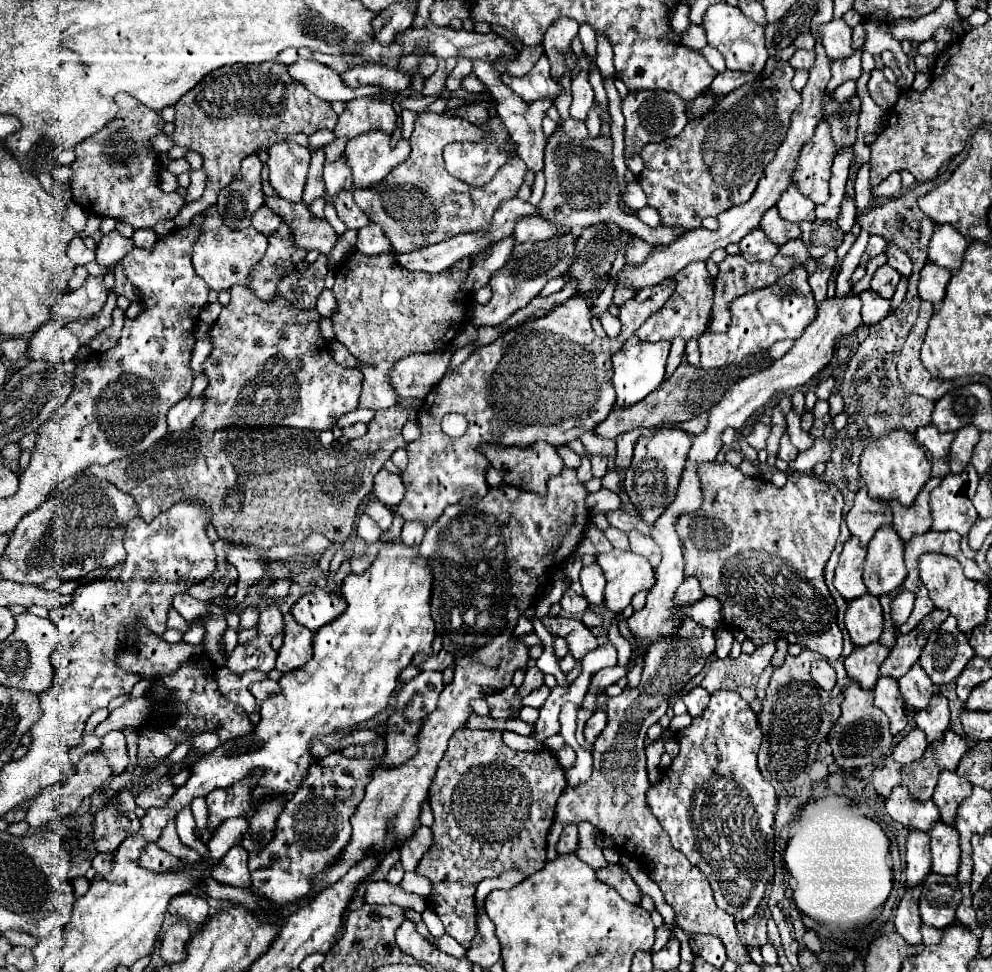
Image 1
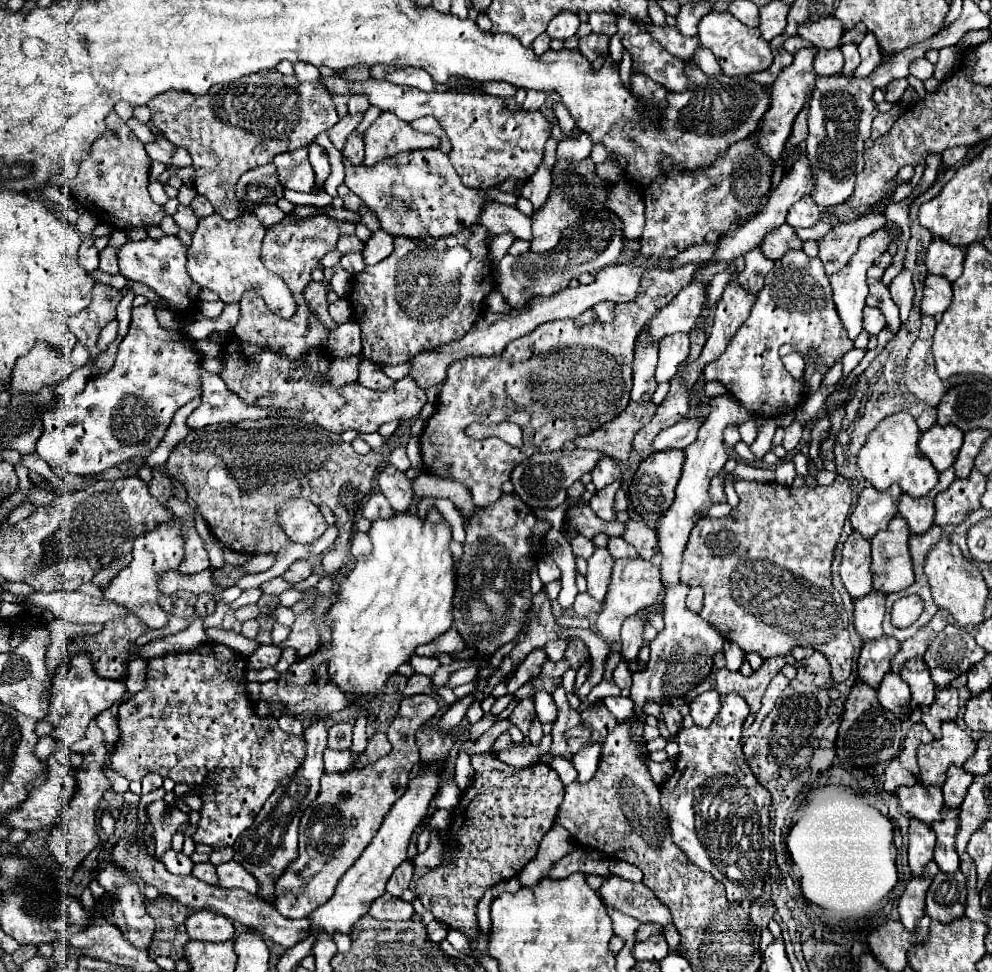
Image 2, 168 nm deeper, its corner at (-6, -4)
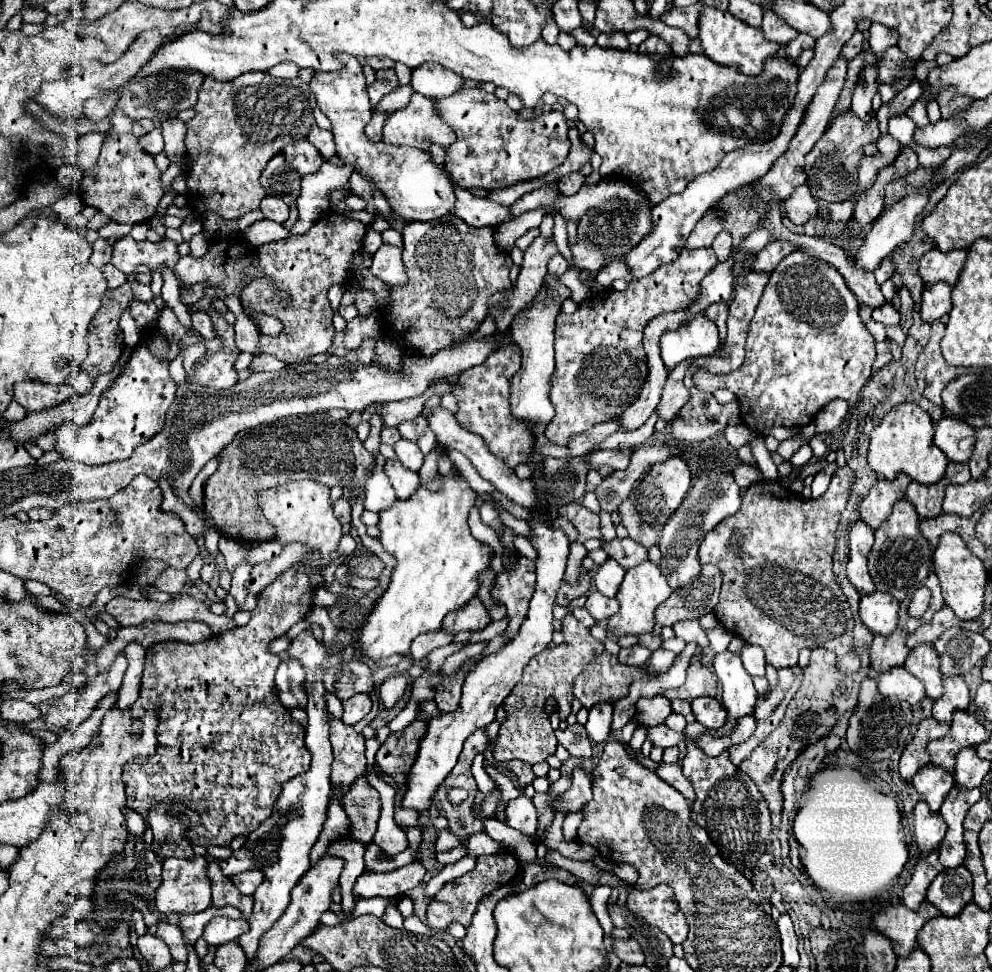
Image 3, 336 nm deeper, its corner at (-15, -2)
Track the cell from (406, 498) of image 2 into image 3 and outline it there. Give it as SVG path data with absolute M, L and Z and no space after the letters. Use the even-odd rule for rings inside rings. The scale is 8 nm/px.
M397 459L385 463L385 473L399 499L409 499L415 493L415 489L419 487L419 475L405 469Z

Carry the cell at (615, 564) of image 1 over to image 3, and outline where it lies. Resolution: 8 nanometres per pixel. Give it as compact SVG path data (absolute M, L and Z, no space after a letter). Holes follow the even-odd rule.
M643 561L637 567L631 567L625 573L625 579L621 583L621 589L617 593L619 599L619 613L609 617L607 629L611 635L621 637L621 635L641 635L641 633L651 633L655 627L655 609L659 603L663 603L669 595L673 593L673 589L667 585L665 575L659 571L657 565L653 565L651 561Z

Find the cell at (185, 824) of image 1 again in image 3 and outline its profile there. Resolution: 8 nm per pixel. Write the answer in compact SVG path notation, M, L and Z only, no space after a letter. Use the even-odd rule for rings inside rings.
M243 871L239 875L233 875L231 881L235 883L235 887L243 893L243 895L253 895L255 889L263 883L263 873L255 871Z

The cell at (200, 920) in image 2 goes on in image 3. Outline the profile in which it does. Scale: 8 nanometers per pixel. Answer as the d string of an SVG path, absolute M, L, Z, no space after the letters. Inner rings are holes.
M213 917L203 931L203 939L209 945L225 945L235 941L249 929L249 921L245 917L231 919L231 917Z

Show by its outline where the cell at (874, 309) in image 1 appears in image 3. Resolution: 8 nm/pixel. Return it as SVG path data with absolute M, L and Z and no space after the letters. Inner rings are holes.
M885 303L877 309L873 309L873 315L871 315L875 321L879 321L881 325L889 327L889 325L899 325L899 313L895 311L895 307L891 303Z

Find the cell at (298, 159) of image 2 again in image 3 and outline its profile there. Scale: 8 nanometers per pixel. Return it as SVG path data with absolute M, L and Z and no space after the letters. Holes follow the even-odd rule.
M299 139L297 143L287 145L283 149L283 153L285 153L285 159L291 165L291 169L299 171L299 175L315 173L323 165L321 153L307 139Z

